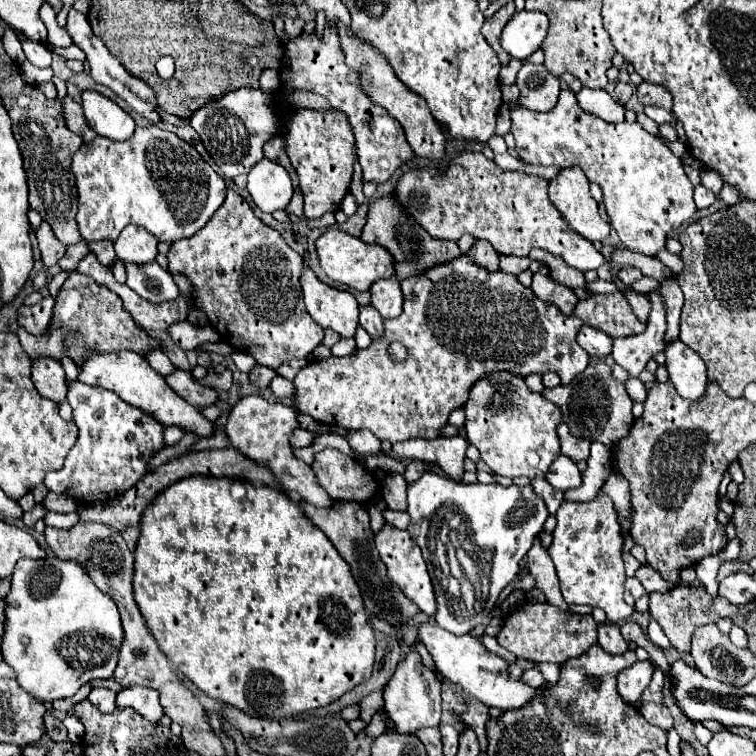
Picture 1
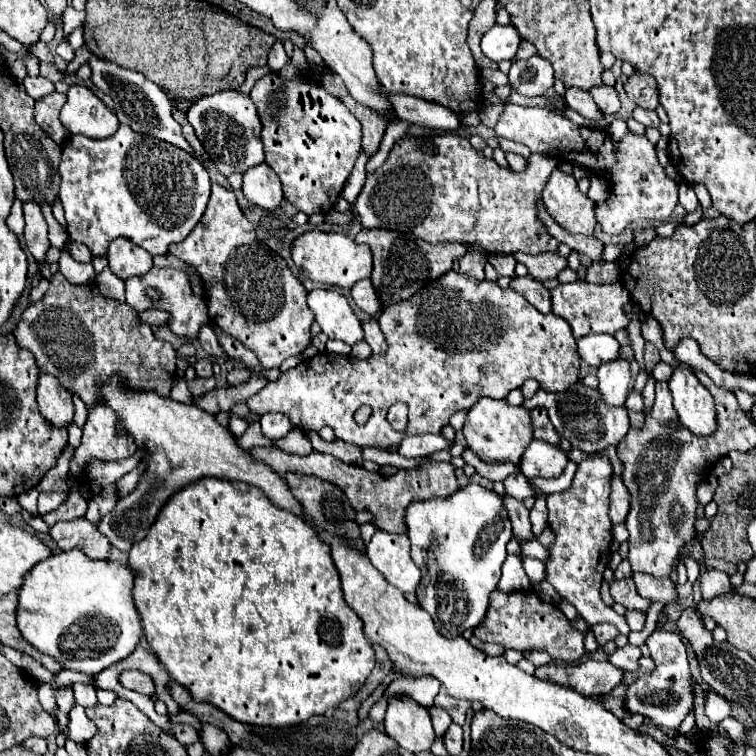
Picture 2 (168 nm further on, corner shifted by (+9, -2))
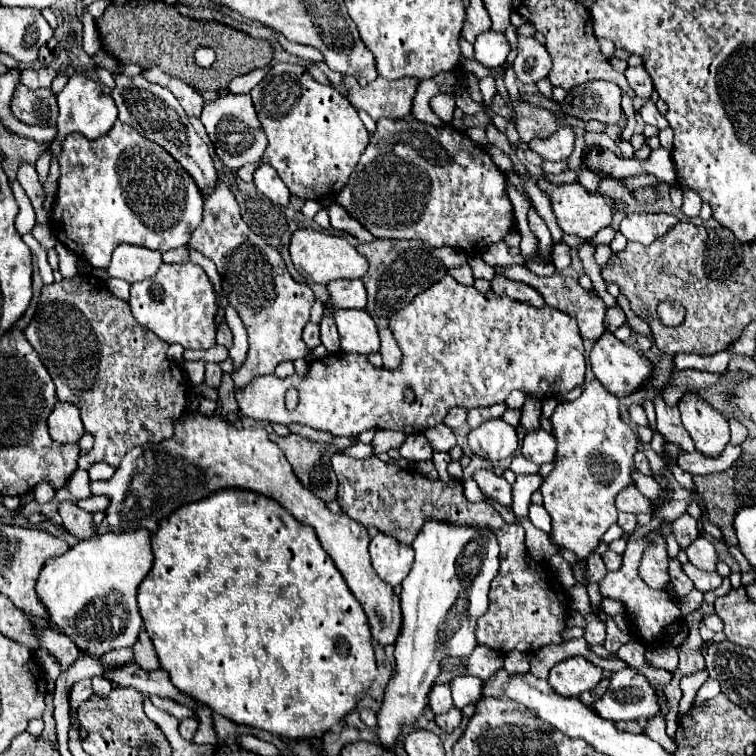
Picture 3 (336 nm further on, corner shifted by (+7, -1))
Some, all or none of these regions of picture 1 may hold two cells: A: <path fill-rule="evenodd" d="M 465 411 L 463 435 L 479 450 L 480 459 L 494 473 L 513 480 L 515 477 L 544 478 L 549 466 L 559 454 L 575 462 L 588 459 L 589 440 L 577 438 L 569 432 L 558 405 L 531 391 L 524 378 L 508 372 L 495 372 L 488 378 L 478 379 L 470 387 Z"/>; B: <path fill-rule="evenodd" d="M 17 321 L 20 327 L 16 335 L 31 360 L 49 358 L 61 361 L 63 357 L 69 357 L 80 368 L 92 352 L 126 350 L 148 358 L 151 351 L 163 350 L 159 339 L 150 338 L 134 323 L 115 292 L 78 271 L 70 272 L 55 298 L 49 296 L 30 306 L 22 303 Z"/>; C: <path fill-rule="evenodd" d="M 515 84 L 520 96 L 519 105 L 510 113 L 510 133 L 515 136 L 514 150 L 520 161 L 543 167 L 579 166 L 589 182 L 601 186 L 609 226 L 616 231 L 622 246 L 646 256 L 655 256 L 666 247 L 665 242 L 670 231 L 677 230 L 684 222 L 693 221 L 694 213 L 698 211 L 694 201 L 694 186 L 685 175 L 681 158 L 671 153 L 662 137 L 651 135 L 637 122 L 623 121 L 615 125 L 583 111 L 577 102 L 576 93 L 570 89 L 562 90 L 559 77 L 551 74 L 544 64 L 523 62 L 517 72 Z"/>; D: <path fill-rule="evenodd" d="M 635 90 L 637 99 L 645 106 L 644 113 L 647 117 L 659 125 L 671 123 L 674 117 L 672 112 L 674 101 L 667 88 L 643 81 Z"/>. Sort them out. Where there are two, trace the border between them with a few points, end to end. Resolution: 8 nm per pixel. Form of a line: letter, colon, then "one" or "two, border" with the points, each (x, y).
A: two, border (563, 423), (556, 428), (561, 453)
B: two, border (54, 298), (51, 320), (48, 323), (47, 331), (42, 336), (32, 334), (20, 326)
C: two, border (562, 90), (557, 97), (556, 103), (548, 110), (530, 110), (526, 106), (519, 105)
D: two, border (645, 106), (647, 104), (661, 106), (671, 112)

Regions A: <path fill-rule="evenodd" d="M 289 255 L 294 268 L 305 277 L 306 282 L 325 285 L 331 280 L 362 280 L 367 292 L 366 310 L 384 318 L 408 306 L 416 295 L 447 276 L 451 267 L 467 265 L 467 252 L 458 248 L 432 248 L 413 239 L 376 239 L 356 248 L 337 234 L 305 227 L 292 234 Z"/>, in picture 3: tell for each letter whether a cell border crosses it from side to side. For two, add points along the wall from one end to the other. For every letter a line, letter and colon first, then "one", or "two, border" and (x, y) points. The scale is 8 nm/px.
A: two, border (356, 248), (368, 265), (365, 272), (358, 278)

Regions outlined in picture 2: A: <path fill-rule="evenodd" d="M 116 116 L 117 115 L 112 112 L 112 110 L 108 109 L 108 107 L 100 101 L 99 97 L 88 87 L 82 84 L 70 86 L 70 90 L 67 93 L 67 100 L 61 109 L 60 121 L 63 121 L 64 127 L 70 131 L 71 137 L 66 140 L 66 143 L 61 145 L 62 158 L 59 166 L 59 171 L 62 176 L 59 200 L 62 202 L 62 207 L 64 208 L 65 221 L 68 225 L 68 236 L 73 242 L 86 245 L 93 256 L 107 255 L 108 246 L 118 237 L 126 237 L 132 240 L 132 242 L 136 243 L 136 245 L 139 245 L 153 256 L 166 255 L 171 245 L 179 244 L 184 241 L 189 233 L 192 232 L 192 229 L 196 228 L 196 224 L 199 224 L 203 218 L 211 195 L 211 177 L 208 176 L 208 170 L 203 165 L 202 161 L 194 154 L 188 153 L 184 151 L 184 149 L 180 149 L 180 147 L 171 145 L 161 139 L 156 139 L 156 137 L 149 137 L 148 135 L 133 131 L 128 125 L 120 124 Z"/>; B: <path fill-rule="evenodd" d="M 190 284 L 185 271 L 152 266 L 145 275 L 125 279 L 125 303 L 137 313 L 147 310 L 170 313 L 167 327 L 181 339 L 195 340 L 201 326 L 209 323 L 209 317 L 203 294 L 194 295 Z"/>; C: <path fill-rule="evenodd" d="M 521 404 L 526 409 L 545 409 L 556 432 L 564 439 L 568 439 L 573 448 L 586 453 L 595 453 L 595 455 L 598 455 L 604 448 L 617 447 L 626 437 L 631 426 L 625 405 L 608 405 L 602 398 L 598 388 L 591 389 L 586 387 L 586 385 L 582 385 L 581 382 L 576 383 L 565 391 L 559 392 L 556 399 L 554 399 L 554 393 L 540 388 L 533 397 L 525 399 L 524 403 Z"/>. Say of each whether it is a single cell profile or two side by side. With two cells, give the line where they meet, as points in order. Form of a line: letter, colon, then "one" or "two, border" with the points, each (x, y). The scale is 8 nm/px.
A: two, border (121, 124), (113, 134), (106, 138), (92, 138), (78, 133), (71, 135)
B: one
C: one

